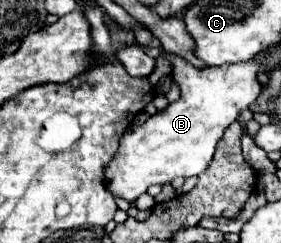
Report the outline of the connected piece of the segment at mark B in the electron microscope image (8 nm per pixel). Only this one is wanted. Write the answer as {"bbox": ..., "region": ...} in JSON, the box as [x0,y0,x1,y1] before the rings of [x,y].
{"bbox":[105,54,261,200],"region":[[[167,54],[173,62],[173,78],[181,86],[181,98],[153,114],[145,124],[131,126],[119,140],[119,150],[105,166],[105,188],[113,198],[137,200],[153,184],[171,184],[175,178],[199,176],[211,162],[217,142],[239,112],[249,108],[261,92],[257,72],[261,62],[239,62],[197,70],[185,60]]]}

